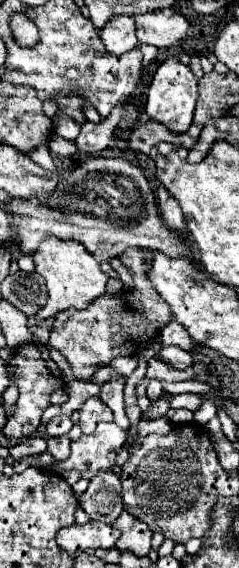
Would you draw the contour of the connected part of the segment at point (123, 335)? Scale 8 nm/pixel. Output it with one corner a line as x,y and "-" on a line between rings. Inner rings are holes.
130,248
118,258
124,262
124,266
130,266
134,276
134,290
116,296
104,294
96,298
86,310
62,310
56,314
54,326
50,330
48,346
58,350
70,362
78,380
88,380
94,374
92,368
86,366
106,366
112,358
140,354
146,344
158,336
162,326
174,318
168,304
162,304
158,292
146,278
146,270
150,268
150,254
146,250
142,252
142,248
-
110,298
114,298
114,304

